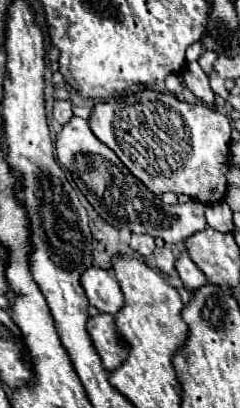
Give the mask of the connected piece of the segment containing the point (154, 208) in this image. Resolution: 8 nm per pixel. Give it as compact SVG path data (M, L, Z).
M72 118L66 122L56 138L56 156L70 170L76 186L94 210L112 226L128 228L136 234L152 234L160 236L166 244L176 244L188 240L196 232L208 228L204 216L204 204L190 200L186 204L168 206L158 196L154 196L138 178L130 174L130 170L118 160L118 156L104 146L90 130L84 118Z

